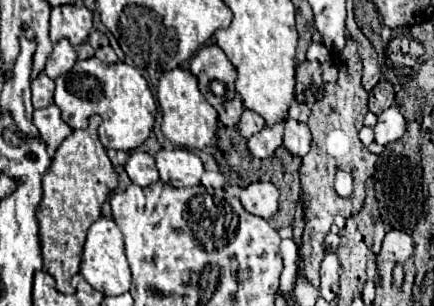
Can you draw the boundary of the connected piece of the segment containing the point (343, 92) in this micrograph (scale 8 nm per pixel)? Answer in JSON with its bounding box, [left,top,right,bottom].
[301,40,377,286]

